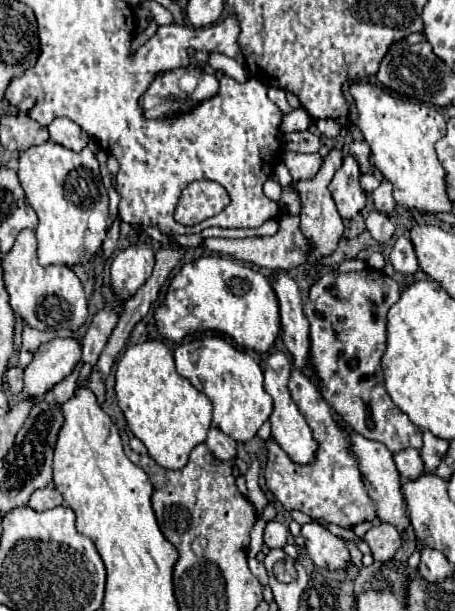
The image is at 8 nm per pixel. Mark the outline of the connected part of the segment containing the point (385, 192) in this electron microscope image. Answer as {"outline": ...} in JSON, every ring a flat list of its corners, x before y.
{"outline":[[382,180,382,184,372,192,372,200,374,200,374,206,378,212,390,214,396,206,396,202,392,198,392,184,388,180]]}

